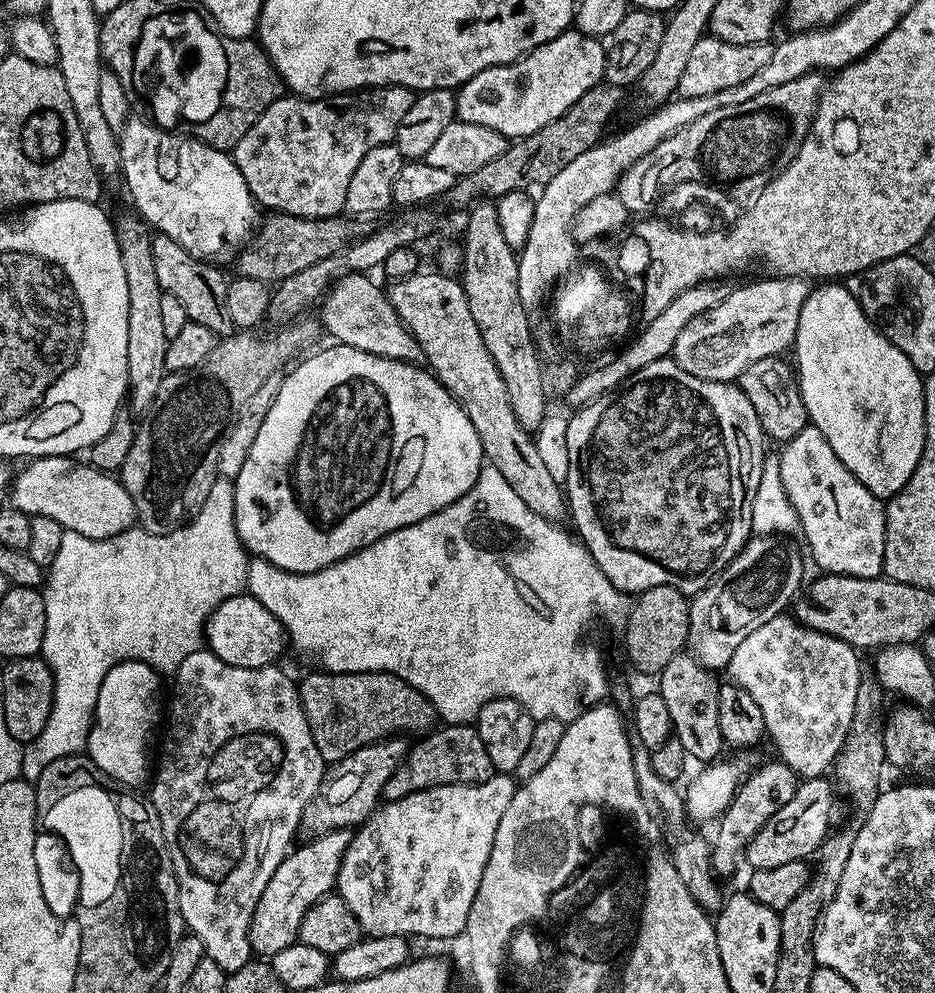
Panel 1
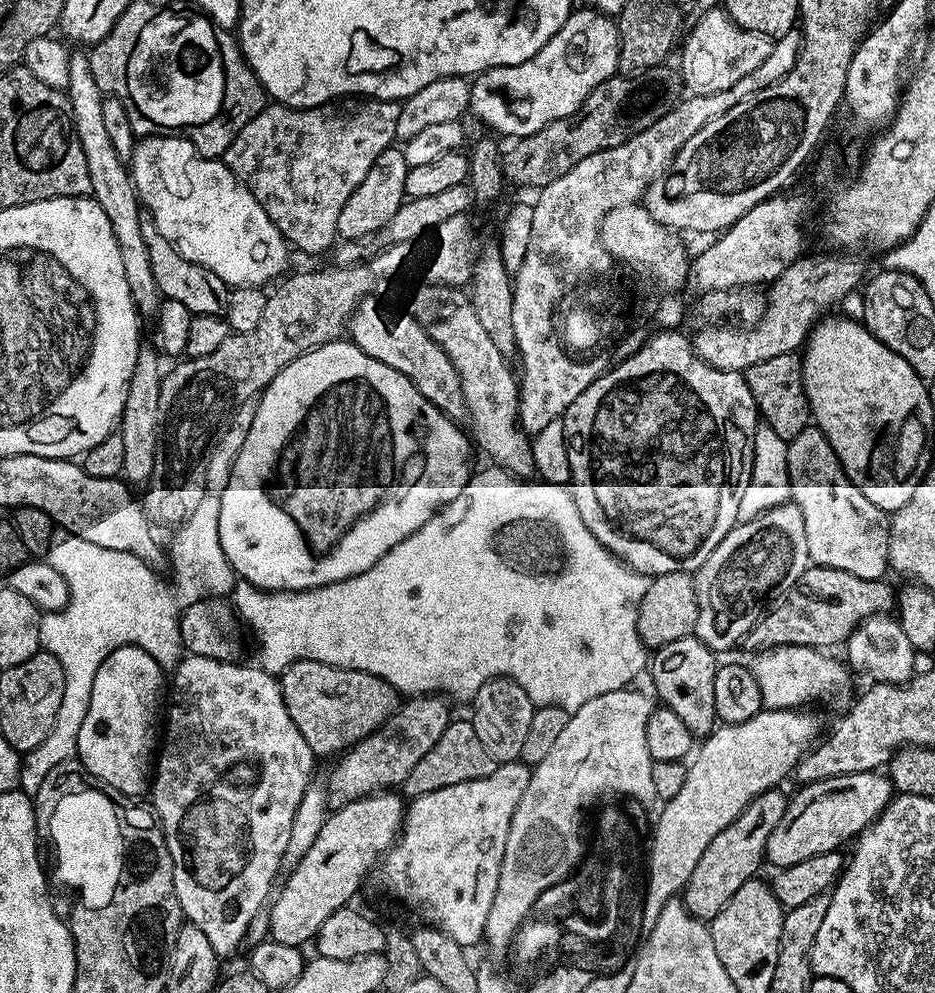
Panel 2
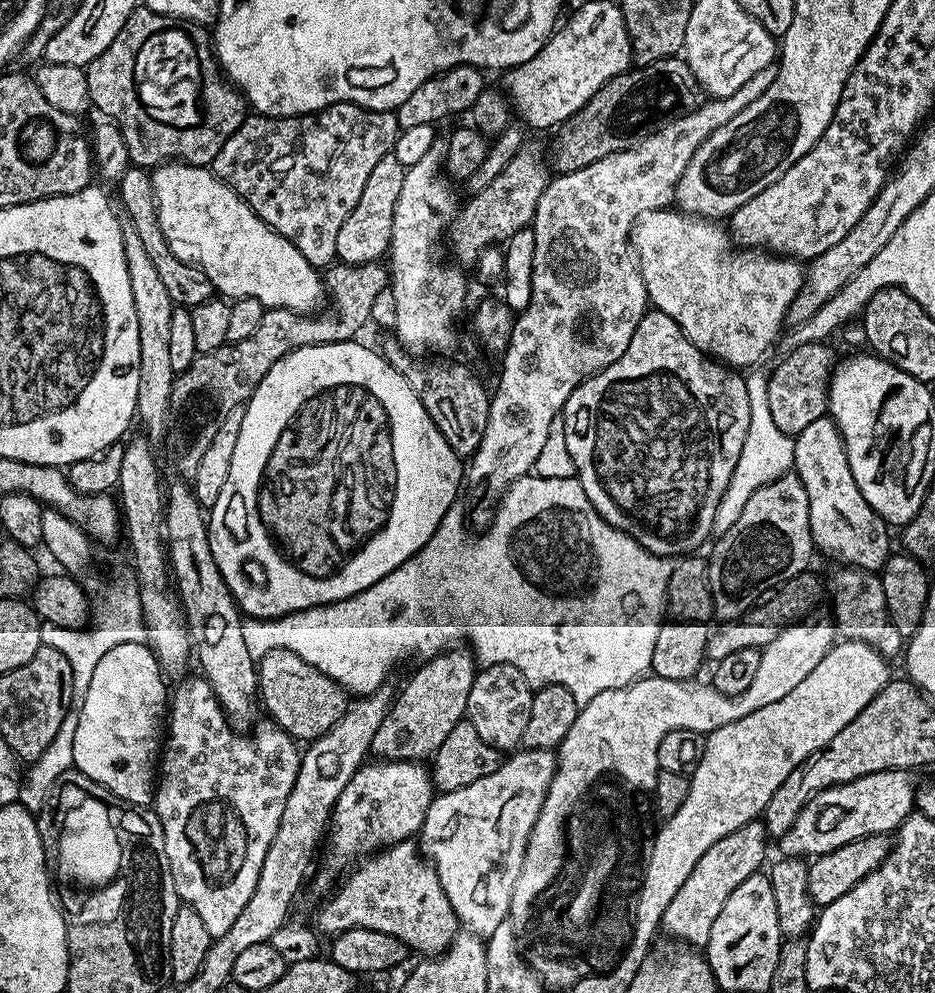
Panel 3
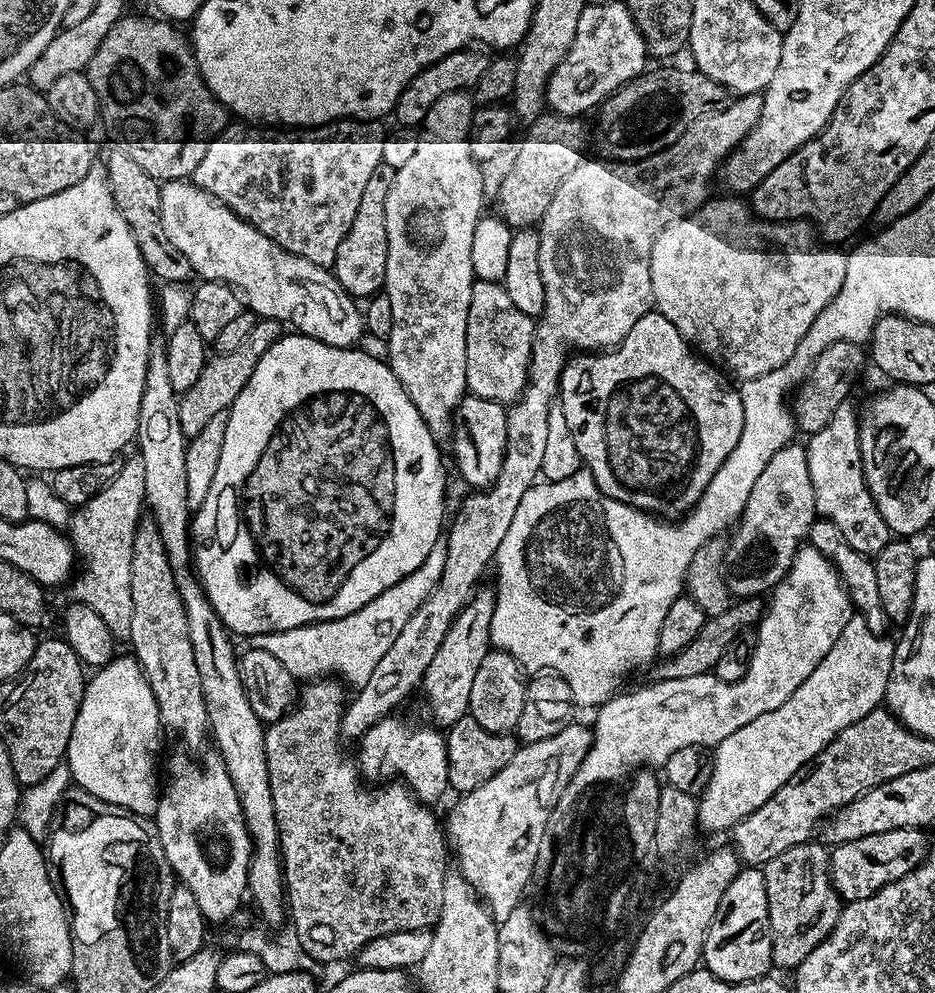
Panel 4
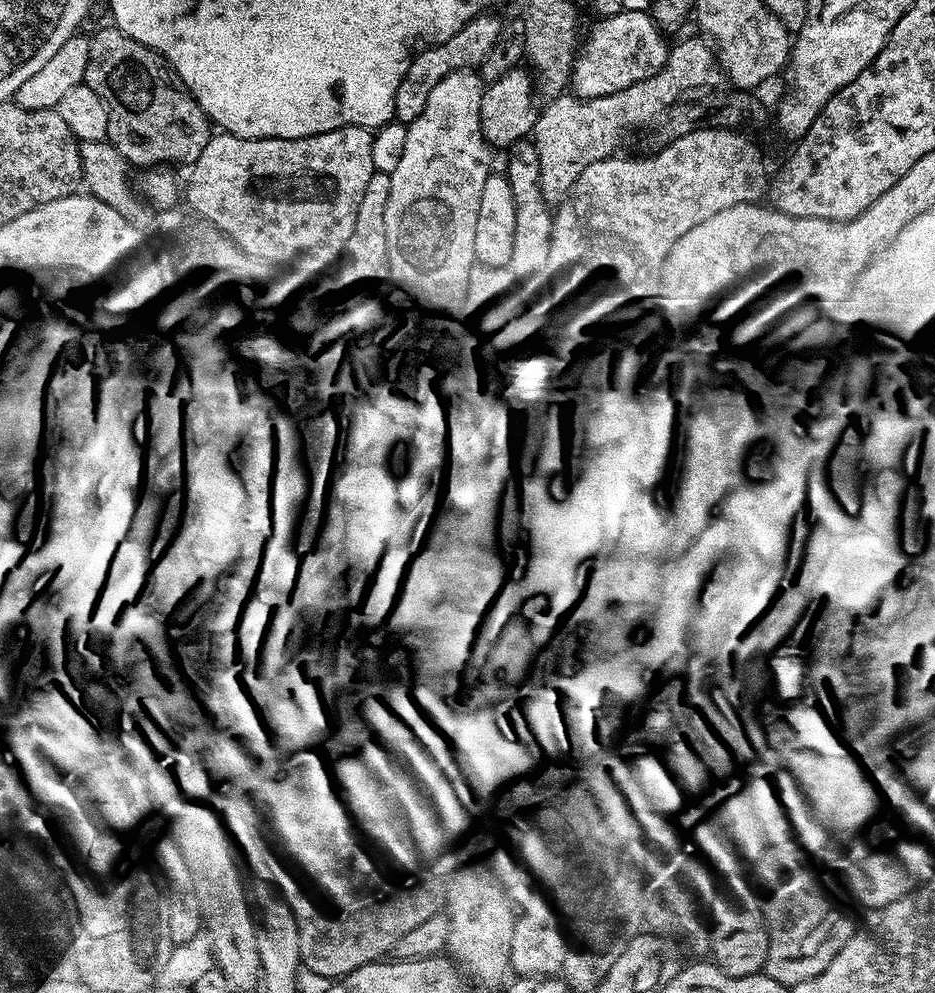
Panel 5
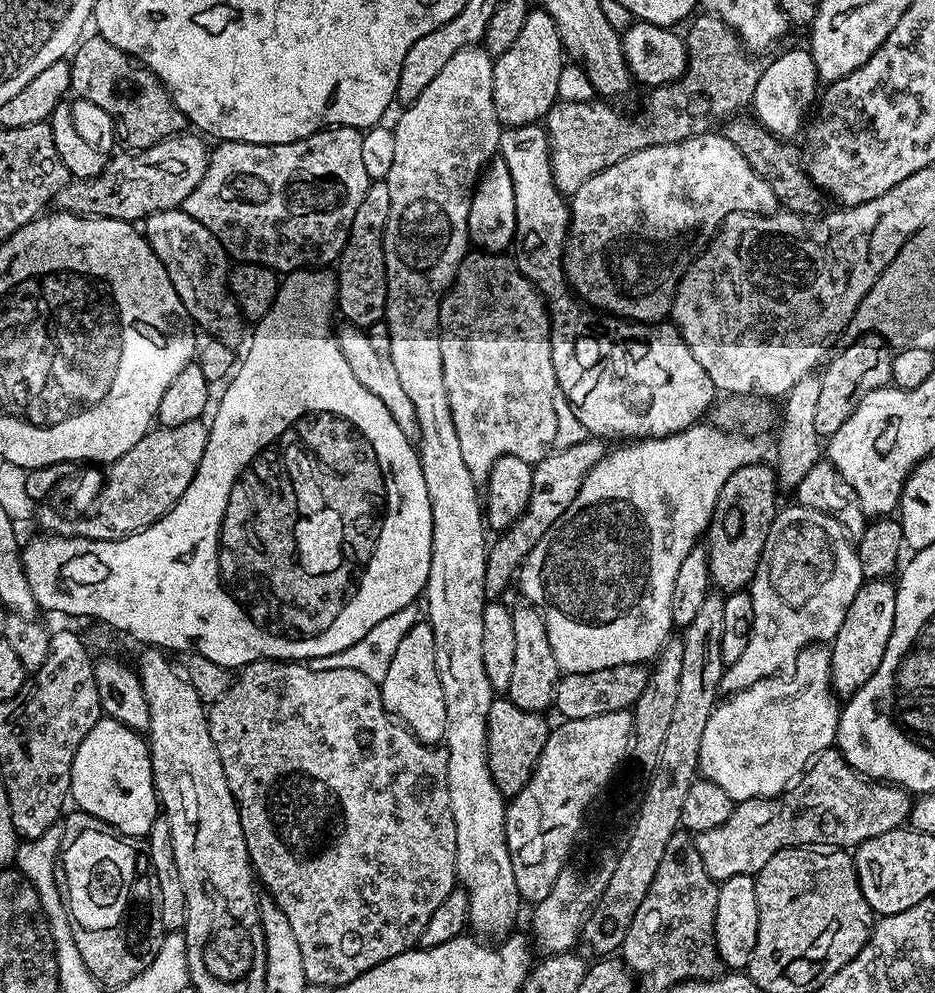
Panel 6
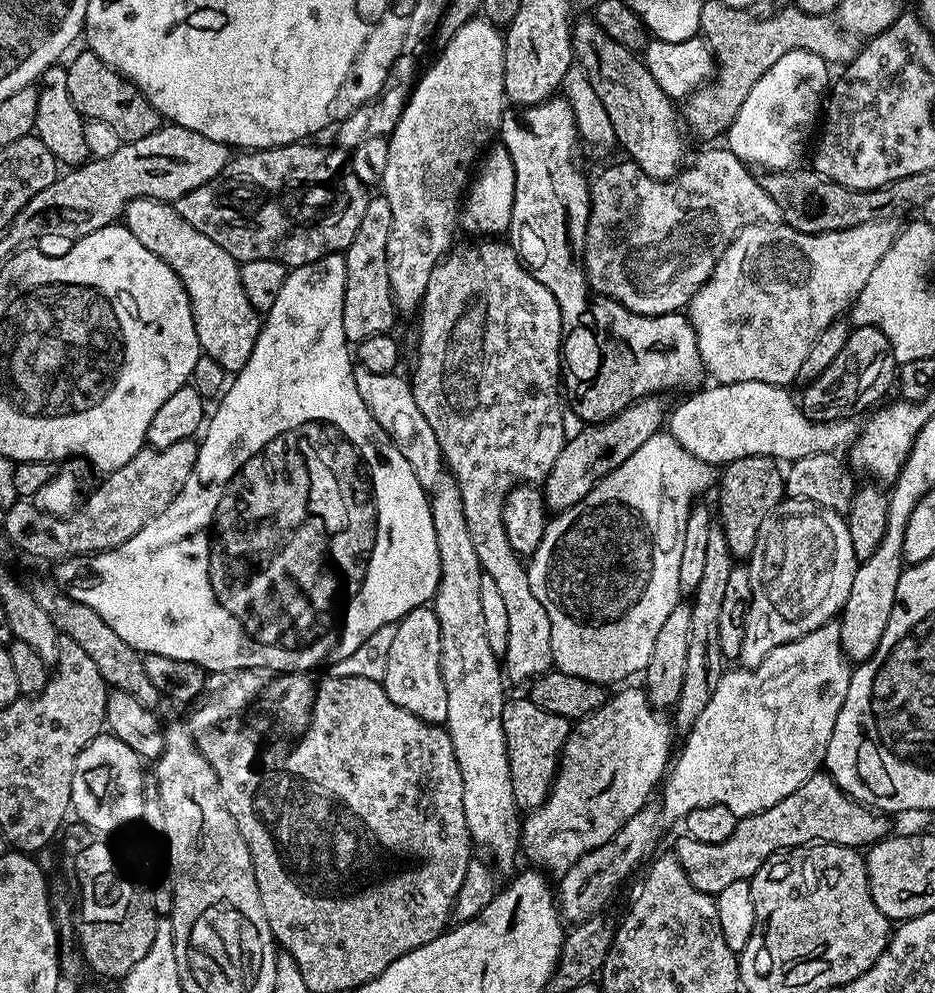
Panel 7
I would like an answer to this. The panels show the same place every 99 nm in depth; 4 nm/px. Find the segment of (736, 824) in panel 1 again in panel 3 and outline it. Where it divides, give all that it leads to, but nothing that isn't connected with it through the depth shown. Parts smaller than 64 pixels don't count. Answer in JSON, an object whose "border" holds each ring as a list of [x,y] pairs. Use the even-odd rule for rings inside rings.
{"border":[[[759,819],[751,820],[746,826],[734,830],[734,834],[726,834],[726,838],[718,838],[702,858],[694,865],[694,870],[682,882],[678,894],[666,906],[666,914],[662,921],[663,931],[670,932],[671,937],[685,942],[690,946],[707,945],[710,938],[710,926],[722,914],[722,906],[726,906],[726,898],[746,882],[746,878],[753,876],[755,872],[761,871],[765,866],[764,855],[768,852],[770,837],[767,828]]]}

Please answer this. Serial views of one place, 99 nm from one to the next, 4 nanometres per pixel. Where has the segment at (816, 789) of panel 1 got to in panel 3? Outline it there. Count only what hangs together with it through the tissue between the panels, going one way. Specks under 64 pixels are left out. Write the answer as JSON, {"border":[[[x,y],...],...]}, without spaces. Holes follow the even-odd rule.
{"border":[[[887,768],[814,794],[804,803],[790,830],[779,837],[780,852],[785,857],[815,858],[858,838],[895,833],[914,812],[914,783],[908,776],[905,769]]]}

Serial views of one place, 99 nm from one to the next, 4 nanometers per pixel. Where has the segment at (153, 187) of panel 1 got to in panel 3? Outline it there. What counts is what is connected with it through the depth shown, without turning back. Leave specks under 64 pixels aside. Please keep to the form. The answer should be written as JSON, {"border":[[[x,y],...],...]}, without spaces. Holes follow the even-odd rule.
{"border":[[[165,162],[151,173],[151,177],[152,185],[154,186],[156,209],[158,210],[158,222],[162,226],[162,234],[166,238],[170,250],[174,250],[174,254],[178,254],[178,258],[182,258],[182,262],[193,264],[194,267],[200,268],[206,274],[206,278],[210,278],[213,289],[215,289],[221,297],[231,298],[232,300],[237,300],[238,298],[258,298],[258,302],[262,302],[262,306],[266,310],[270,308],[285,308],[291,312],[308,314],[315,309],[312,307],[319,302],[320,295],[325,295],[326,292],[326,284],[322,279],[321,273],[310,262],[306,262],[306,258],[302,258],[302,254],[298,254],[298,250],[290,241],[286,238],[282,238],[266,222],[262,222],[262,218],[258,218],[258,214],[254,214],[254,210],[251,206],[249,206],[227,182],[220,179],[215,172],[199,164]]]}

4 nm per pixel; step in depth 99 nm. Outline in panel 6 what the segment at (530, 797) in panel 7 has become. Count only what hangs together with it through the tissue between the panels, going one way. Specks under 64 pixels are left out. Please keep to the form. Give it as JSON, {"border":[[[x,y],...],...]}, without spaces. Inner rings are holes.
{"border":[[[507,698],[493,699],[486,730],[488,765],[498,790],[506,798],[518,796],[520,791],[528,787],[530,774],[540,762],[550,731],[550,724],[547,724],[544,718],[541,713],[514,706],[514,702]]]}

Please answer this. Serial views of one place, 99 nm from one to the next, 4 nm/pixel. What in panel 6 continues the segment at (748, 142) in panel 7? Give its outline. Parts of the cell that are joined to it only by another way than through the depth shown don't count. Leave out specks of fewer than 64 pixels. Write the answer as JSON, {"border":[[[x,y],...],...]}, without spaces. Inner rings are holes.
{"border":[[[804,46],[792,48],[763,65],[758,86],[752,95],[751,111],[756,111],[753,112],[755,119],[766,131],[781,138],[799,137],[818,100],[816,84],[818,77],[811,52]]]}

